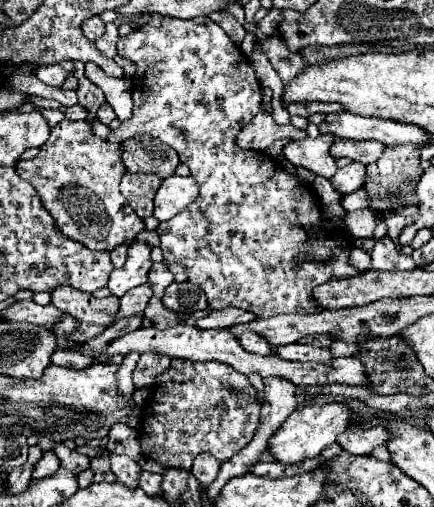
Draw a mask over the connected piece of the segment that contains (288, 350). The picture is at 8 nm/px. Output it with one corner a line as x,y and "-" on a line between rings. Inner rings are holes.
302,343
278,345
278,347
276,347
276,353
278,353
282,359
288,359
288,361
320,361
320,363
324,363
324,361
330,361
330,359
332,359
328,347
318,349
318,347
302,345

